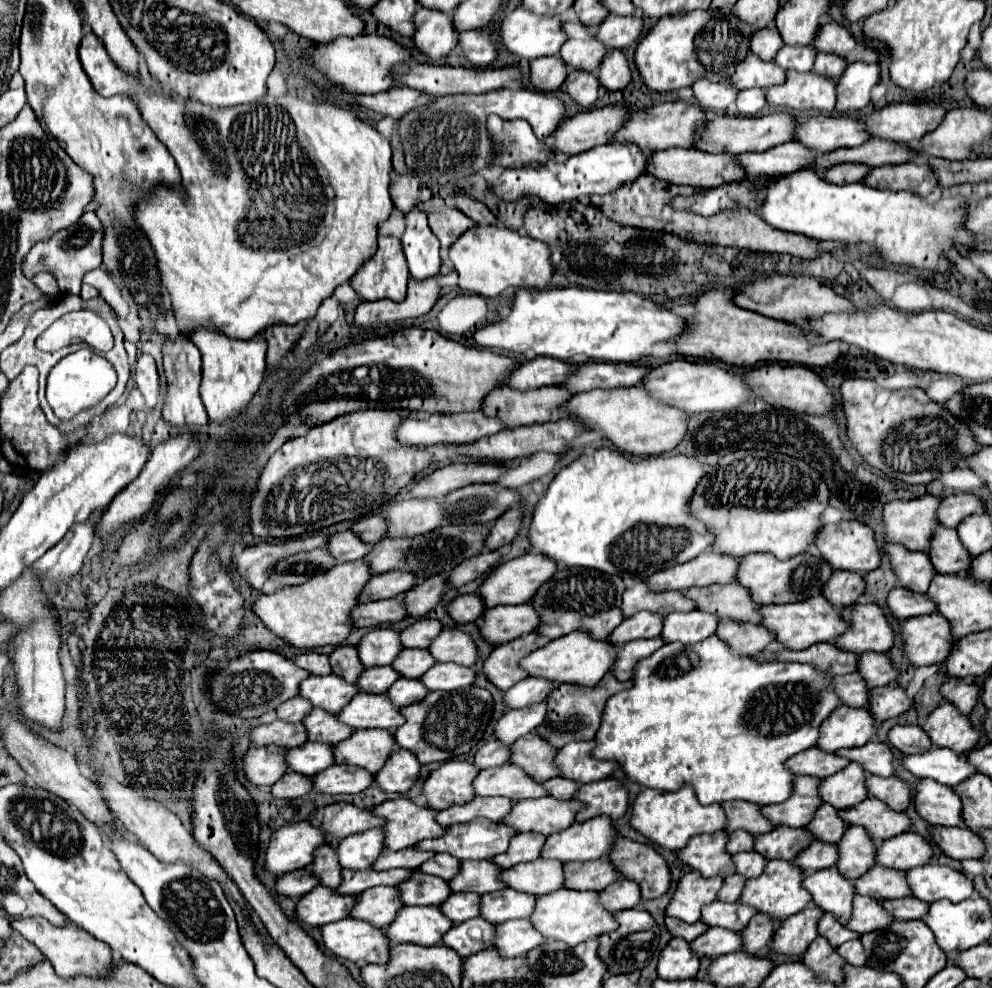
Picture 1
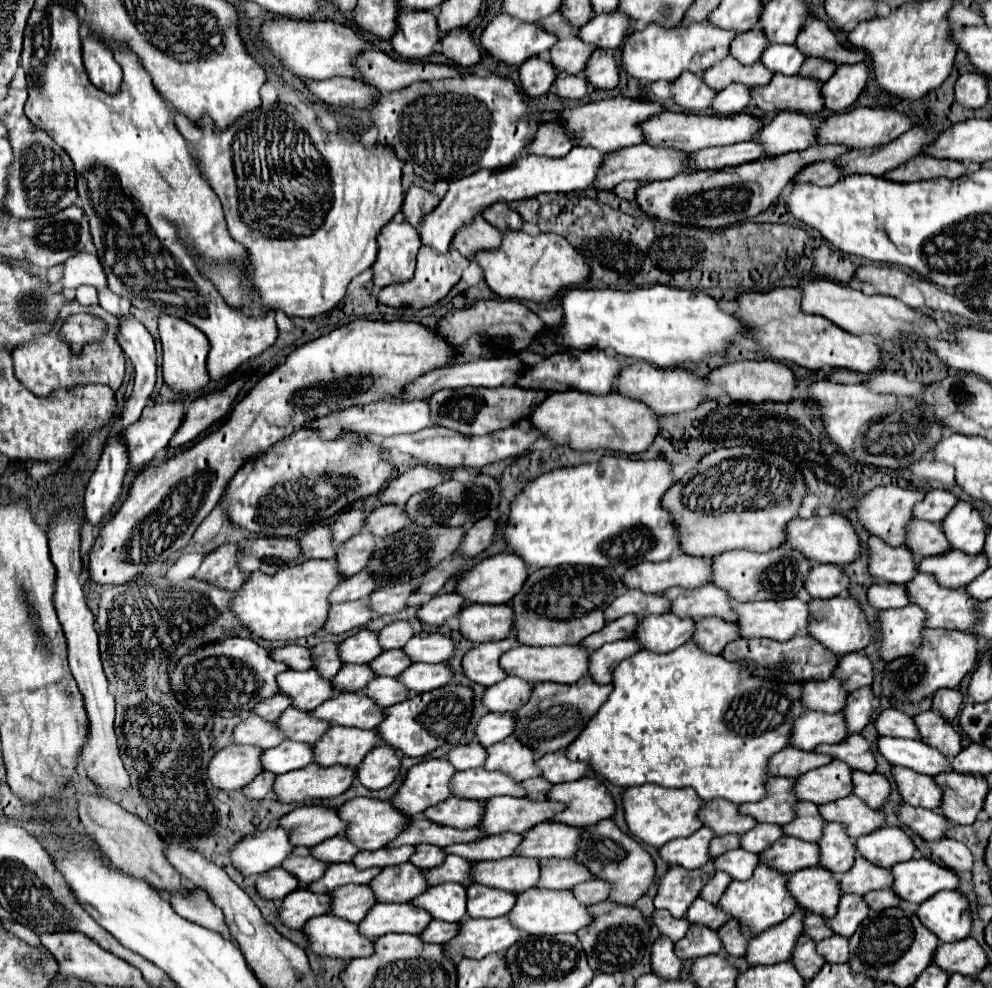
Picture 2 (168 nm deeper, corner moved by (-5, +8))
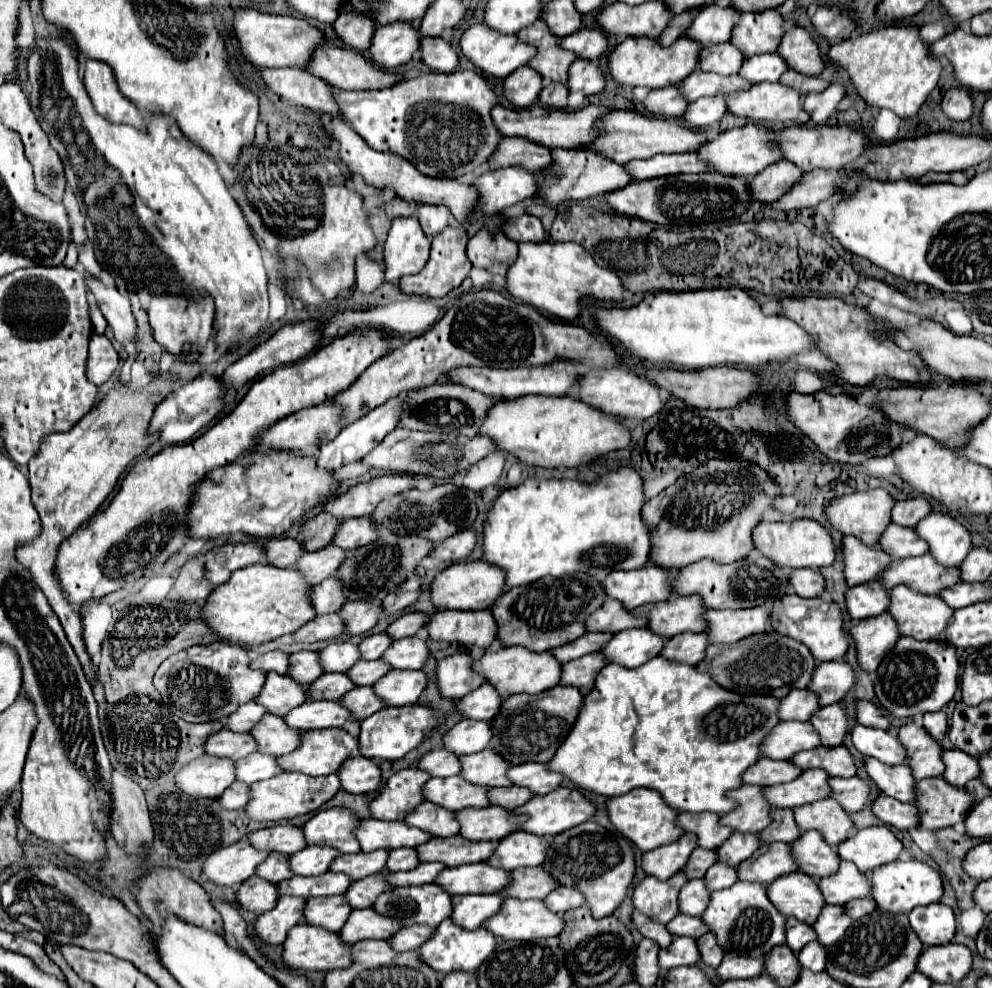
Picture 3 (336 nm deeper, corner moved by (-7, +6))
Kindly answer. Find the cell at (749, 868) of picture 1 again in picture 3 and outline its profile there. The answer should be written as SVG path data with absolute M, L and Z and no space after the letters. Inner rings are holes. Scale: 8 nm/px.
M713 864L709 870L707 870L707 876L705 876L705 882L707 882L707 888L711 892L715 890L721 890L721 888L729 888L731 884L737 882L737 868L735 866L725 866L725 864Z

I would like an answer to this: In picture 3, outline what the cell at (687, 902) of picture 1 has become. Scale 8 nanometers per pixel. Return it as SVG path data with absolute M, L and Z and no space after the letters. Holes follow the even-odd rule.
M675 874L673 878L661 882L653 876L643 878L633 888L633 906L641 914L653 918L653 922L665 924L677 916L677 894L687 882L685 874Z

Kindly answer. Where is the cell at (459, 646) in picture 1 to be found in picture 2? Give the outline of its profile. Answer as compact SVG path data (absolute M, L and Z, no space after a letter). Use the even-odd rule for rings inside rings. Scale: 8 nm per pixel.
M419 632L413 636L405 648L413 662L447 662L455 654L455 642L439 632Z

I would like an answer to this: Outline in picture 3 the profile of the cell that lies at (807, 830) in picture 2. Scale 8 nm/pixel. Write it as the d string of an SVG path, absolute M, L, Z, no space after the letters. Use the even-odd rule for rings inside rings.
M783 808L783 810L771 810L771 824L761 830L757 836L761 842L771 844L771 842L793 842L799 838L801 830L797 830L797 824L793 822L793 810Z

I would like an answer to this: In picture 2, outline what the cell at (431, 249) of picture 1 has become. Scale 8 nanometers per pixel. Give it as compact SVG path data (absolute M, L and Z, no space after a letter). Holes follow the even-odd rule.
M575 146L565 158L549 158L549 156L537 156L537 154L525 154L511 168L505 170L479 170L467 178L455 180L449 184L449 192L439 202L437 208L433 208L429 214L425 214L417 226L417 232L421 236L421 244L429 246L431 250L445 254L449 250L451 238L455 232L463 226L465 218L475 218L483 212L483 208L495 204L495 202L513 202L513 200L525 200L533 198L537 194L553 194L553 192L573 192L573 190L587 190L597 180L597 172L603 164L603 158L607 154L591 148L591 146Z

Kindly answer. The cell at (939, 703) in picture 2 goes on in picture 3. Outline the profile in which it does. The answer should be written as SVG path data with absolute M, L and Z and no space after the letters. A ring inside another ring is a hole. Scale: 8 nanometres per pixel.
M945 712L925 714L925 716L923 716L923 728L925 728L937 742L941 742L941 740L945 738L945 732L947 732L947 716L945 716Z

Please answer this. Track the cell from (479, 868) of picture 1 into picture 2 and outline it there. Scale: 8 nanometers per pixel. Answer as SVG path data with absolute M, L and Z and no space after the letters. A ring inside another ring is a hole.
M449 854L447 860L439 866L439 868L431 868L427 870L427 880L431 880L431 884L443 884L443 882L459 882L463 886L473 884L473 876L471 876L471 860L463 858L463 856L455 856Z

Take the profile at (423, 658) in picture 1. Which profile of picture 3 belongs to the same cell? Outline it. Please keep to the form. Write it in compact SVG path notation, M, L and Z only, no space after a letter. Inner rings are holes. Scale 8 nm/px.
M361 660L361 662L353 664L345 674L349 676L349 680L355 686L373 686L373 682L377 682L389 670L391 670L391 666L385 666L385 662L379 662L379 660L365 662L365 660Z

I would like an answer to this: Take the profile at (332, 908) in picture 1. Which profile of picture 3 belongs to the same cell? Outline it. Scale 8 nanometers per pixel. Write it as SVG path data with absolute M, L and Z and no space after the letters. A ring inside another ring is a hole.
M281 896L273 910L263 912L257 916L255 932L261 938L261 942L267 944L281 944L285 940L285 934L299 922L303 922L303 898L289 898Z

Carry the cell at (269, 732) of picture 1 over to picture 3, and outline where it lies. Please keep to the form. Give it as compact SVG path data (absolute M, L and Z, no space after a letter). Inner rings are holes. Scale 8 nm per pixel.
M219 730L205 740L205 754L215 758L245 758L257 752L257 744L253 742L251 734L233 734L229 730Z

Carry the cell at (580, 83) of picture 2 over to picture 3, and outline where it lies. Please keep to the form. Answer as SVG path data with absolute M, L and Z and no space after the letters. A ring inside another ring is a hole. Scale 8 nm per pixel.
M547 82L539 94L539 102L549 108L567 108L567 86L559 82Z

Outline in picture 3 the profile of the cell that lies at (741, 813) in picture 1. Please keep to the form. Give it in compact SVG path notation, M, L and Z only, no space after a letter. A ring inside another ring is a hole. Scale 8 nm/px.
M679 814L677 824L685 832L695 832L699 848L717 850L733 834L733 830L721 826L717 818L717 814Z

